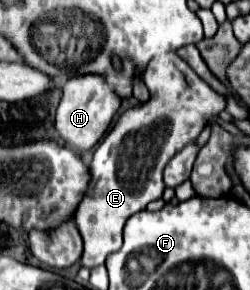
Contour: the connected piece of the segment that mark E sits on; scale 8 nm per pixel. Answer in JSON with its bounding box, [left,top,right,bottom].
[75,52,227,268]

